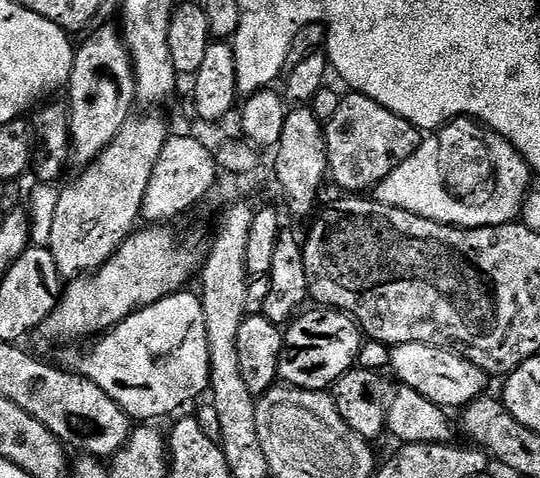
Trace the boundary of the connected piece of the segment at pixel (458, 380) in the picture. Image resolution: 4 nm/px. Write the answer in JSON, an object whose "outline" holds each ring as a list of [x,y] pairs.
{"outline":[[[403,343],[396,345],[390,352],[391,366],[398,381],[446,410],[467,407],[488,389],[488,373],[452,349],[425,343]]]}

